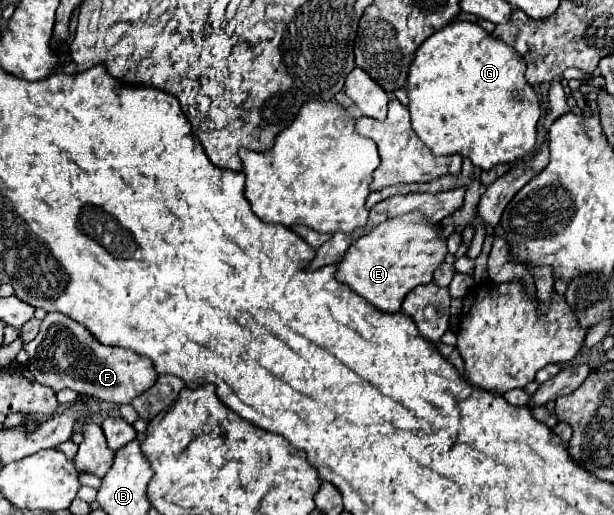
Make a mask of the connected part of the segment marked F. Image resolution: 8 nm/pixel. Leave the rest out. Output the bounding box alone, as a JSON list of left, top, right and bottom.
[25,313,157,405]

